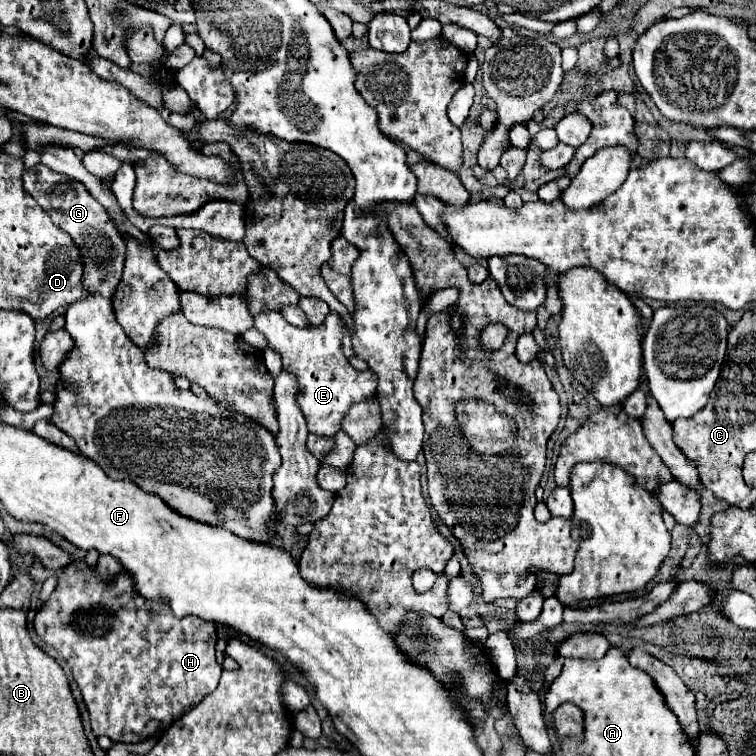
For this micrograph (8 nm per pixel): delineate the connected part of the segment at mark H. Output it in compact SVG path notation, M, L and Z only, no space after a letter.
M72 561L68 567L64 567L64 571L58 573L58 585L54 589L54 593L50 595L50 599L42 605L42 609L36 613L34 617L34 629L38 633L38 637L52 645L68 663L68 667L72 669L72 675L74 675L74 681L78 683L80 691L82 691L82 697L86 701L86 707L88 707L88 713L90 713L90 725L92 725L92 733L96 737L100 735L106 735L110 737L114 743L140 743L152 735L156 735L158 731L162 729L168 729L172 725L174 719L178 719L178 715L184 715L188 713L194 705L198 705L206 695L210 695L216 687L218 687L218 679L220 679L220 673L222 673L222 667L216 663L216 655L214 655L214 645L216 645L216 627L212 627L212 623L208 621L202 621L198 617L184 617L184 619L176 619L168 607L160 605L160 603L154 603L154 601L148 601L144 597L140 597L136 591L134 591L134 585L132 585L132 579L122 571L114 583L106 585L98 579L98 573L96 569L88 569L88 565L84 561Z

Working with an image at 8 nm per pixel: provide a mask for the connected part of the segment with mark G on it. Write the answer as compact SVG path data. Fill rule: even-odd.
M38 163L32 169L24 169L22 183L24 183L24 189L38 201L38 205L52 217L52 221L64 233L68 233L74 239L76 247L80 249L82 263L84 263L84 275L82 275L84 289L88 293L100 293L102 297L110 299L122 277L124 257L126 257L126 239L116 229L108 211L100 207L100 203L84 189L80 181L64 177L42 163Z

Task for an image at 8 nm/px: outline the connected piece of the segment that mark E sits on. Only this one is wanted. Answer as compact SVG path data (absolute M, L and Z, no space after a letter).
M268 311L268 315L258 313L254 317L254 327L266 335L268 345L274 347L282 355L282 365L286 371L292 371L298 377L300 393L298 405L306 417L308 431L320 437L334 437L340 431L340 423L350 405L370 399L376 393L376 373L370 369L356 371L342 353L342 335L344 325L336 311L326 317L320 327L294 327L284 321L284 317L276 311Z

